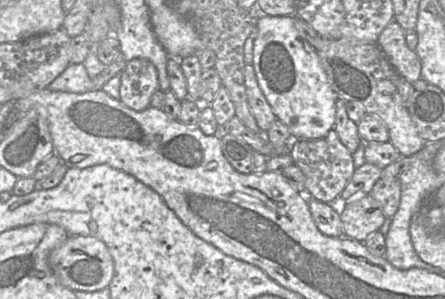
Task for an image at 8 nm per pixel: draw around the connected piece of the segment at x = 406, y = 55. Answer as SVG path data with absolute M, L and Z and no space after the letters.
M392 20L380 33L377 44L394 69L410 84L421 77L421 61L406 45L406 32Z

